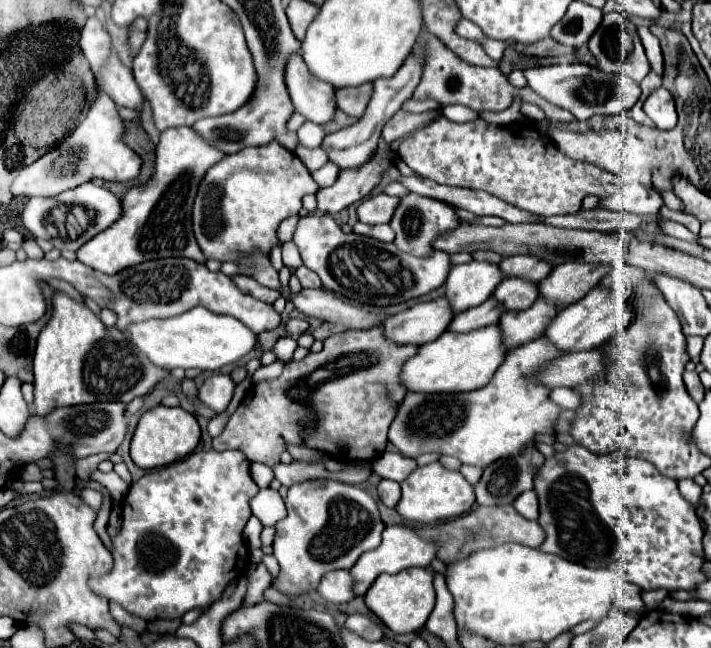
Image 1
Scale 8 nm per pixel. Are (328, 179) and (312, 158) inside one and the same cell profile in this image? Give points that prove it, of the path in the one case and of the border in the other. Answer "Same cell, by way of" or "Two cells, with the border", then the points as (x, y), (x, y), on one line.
Two cells, with the border (312, 174), (314, 173), (314, 171), (317, 171), (318, 169), (321, 169), (324, 165), (326, 165), (326, 163), (329, 160)

